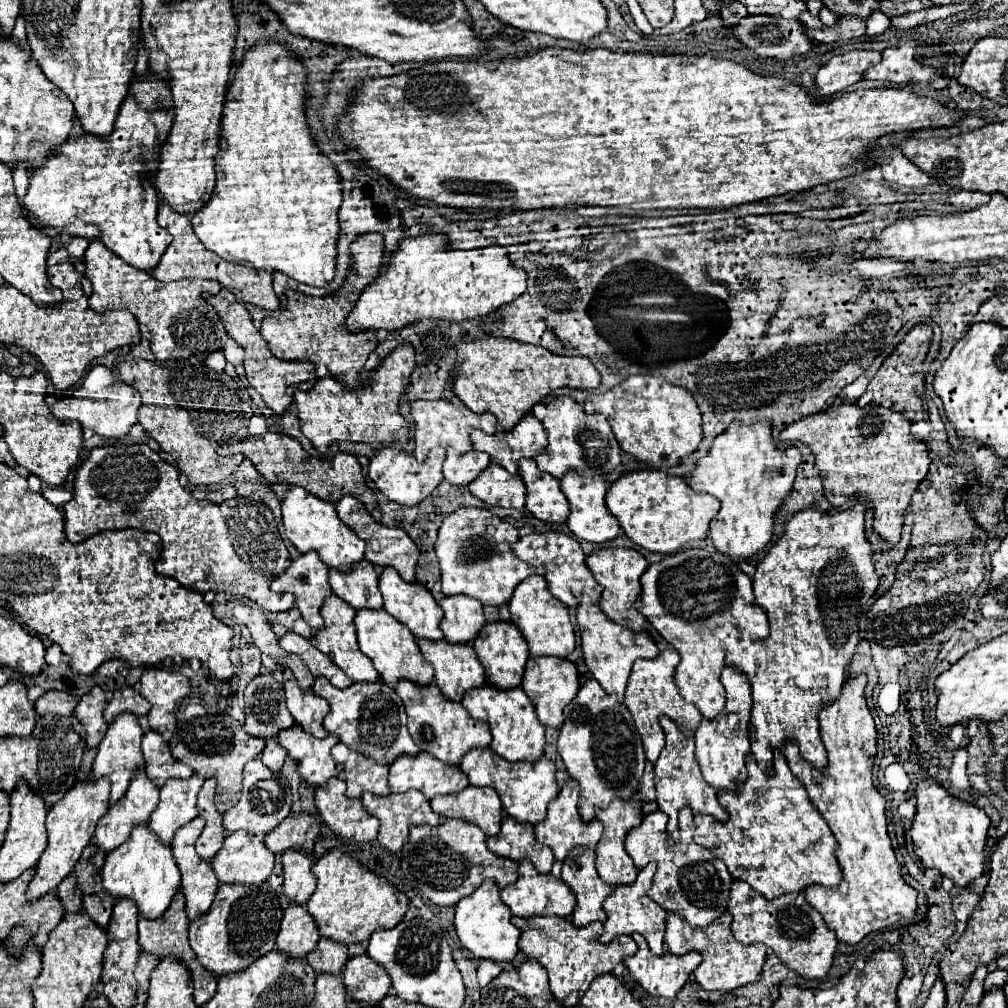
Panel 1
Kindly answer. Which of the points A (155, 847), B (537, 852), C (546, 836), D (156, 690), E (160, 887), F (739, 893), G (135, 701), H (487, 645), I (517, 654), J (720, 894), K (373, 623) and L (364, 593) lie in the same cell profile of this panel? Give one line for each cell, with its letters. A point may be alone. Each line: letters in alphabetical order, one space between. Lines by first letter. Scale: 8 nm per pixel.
A E
B
C
D
F
G
H I
J
K
L

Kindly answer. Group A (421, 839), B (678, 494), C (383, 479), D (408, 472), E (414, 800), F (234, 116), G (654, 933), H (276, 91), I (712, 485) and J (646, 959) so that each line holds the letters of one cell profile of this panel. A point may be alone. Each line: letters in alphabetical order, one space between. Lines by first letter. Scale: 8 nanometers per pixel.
A
B
C D
E
F H
G
I
J

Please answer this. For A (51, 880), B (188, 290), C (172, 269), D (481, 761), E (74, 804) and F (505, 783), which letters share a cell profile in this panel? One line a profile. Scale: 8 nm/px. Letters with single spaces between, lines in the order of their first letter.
A E
B
C
D F

